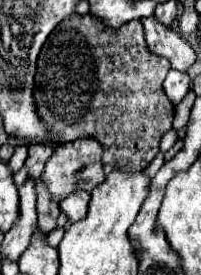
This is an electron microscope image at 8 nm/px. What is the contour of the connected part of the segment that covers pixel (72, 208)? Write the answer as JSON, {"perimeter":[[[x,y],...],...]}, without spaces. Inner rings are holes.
{"perimeter":[[[83,190],[73,192],[71,196],[67,196],[67,198],[59,204],[61,212],[67,214],[69,222],[81,220],[81,218],[87,214],[87,206],[89,206],[89,192],[83,192]]]}

